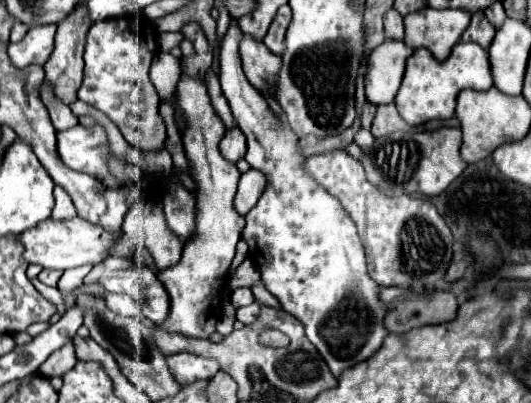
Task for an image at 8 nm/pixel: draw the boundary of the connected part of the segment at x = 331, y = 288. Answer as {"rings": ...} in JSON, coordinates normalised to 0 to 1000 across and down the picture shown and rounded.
{"rings":[[[435,52],[435,67],[427,87],[416,102],[416,221],[431,251],[431,266],[439,275],[439,290],[446,295],[450,320],[465,340],[465,404],[476,419],[488,419],[503,434],[507,459],[495,474],[484,509],[461,533],[461,568],[458,593],[469,608],[469,638],[476,653],[484,653],[492,672],[495,707],[510,732],[518,732],[529,752],[529,762],[556,782],[574,806],[578,841],[597,861],[612,901],[620,906],[627,935],[638,935],[650,916],[695,891],[729,836],[725,811],[718,811],[718,792],[725,787],[725,762],[718,757],[710,737],[710,702],[695,692],[691,658],[687,658],[687,628],[684,608],[676,598],[669,553],[650,533],[650,519],[627,484],[612,479],[608,464],[589,454],[582,434],[574,434],[571,404],[574,390],[563,380],[559,335],[544,325],[525,290],[507,270],[499,241],[469,211],[465,191],[454,176],[454,146],[450,146],[450,102],[454,102],[454,72],[446,67],[446,52]]]}

